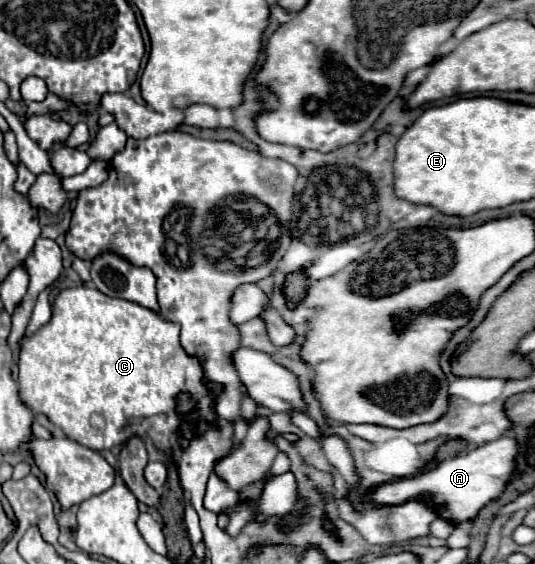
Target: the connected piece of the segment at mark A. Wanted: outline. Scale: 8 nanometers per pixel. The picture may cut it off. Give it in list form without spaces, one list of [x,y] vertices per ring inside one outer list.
[[[502,436],[470,452],[448,458],[436,464],[432,470],[422,472],[418,476],[380,484],[370,492],[370,500],[376,506],[396,506],[396,504],[404,504],[406,500],[418,498],[420,494],[430,494],[438,518],[456,526],[466,520],[472,520],[480,508],[484,508],[488,502],[496,500],[504,492],[508,480],[516,472],[516,454],[518,454],[516,440],[512,436]]]

